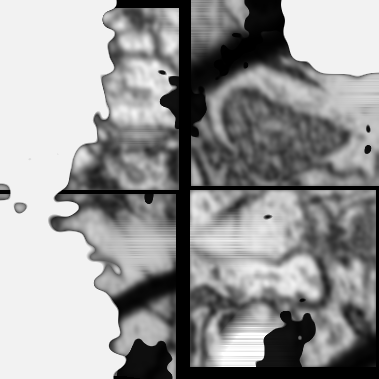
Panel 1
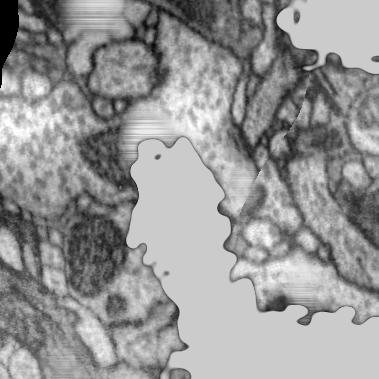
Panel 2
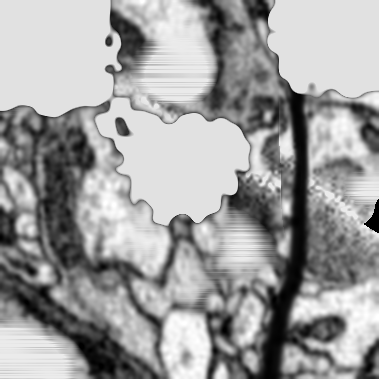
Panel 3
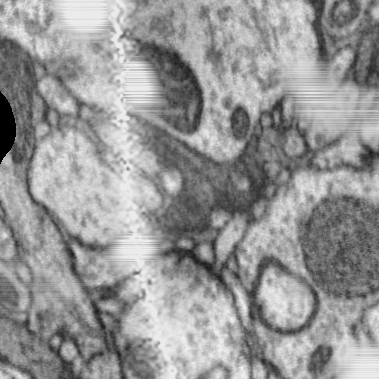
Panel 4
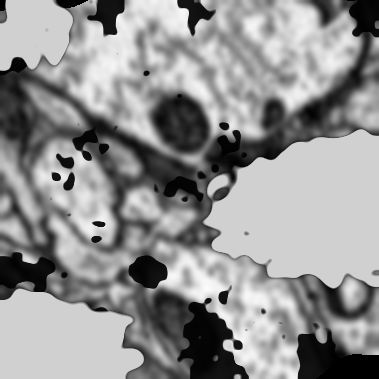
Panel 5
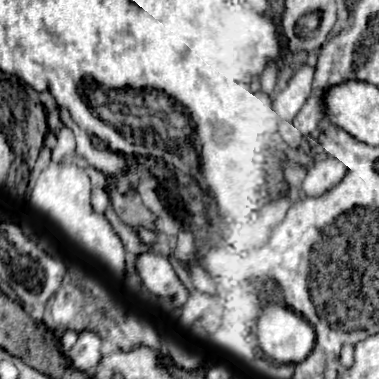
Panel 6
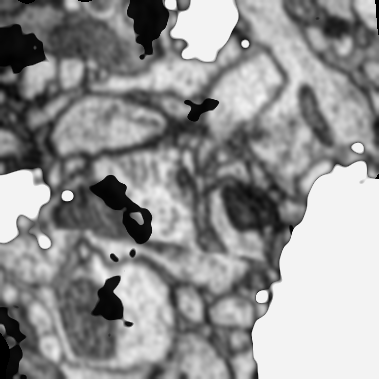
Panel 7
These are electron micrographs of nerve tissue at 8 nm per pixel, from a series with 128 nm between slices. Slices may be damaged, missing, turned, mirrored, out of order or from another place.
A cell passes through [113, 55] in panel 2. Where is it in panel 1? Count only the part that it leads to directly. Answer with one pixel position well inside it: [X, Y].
[143, 91]

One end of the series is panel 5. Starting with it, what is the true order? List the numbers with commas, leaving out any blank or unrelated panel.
5, 4, 6, 3, 1, 7, 2

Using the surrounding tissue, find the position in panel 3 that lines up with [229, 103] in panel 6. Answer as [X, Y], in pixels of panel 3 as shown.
[256, 70]

